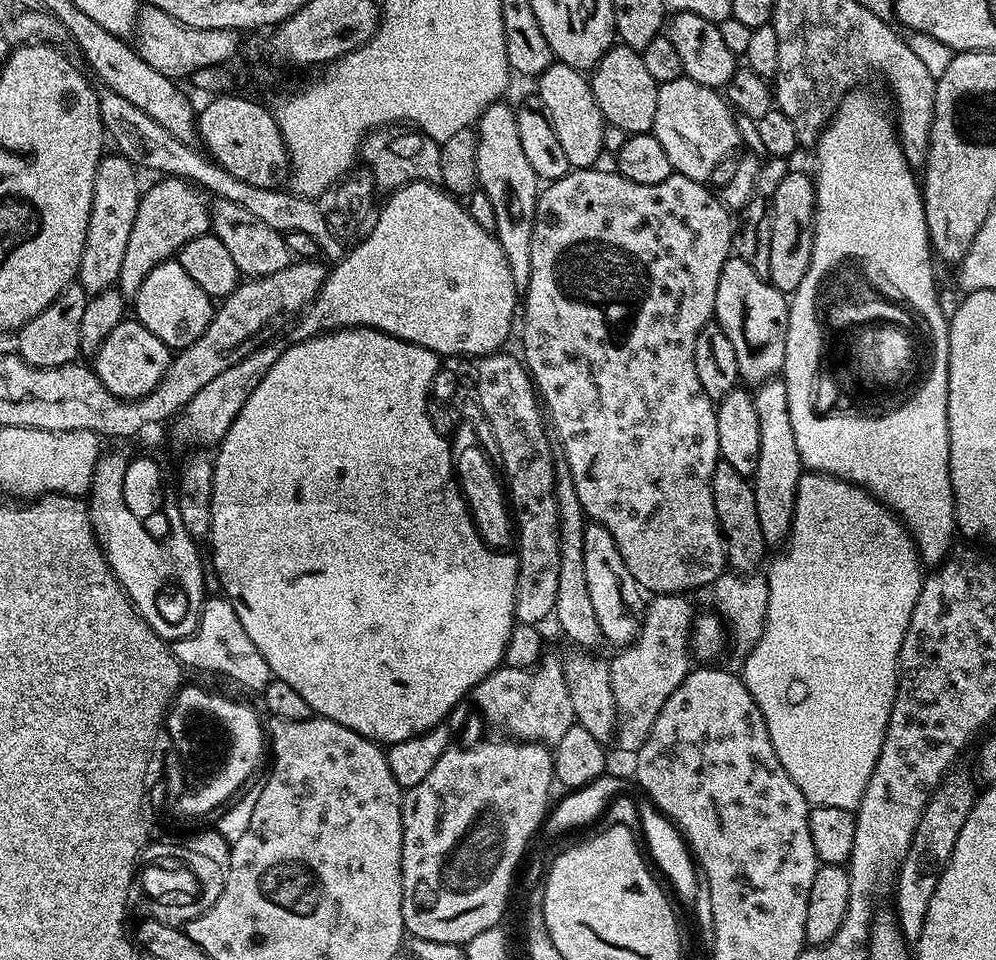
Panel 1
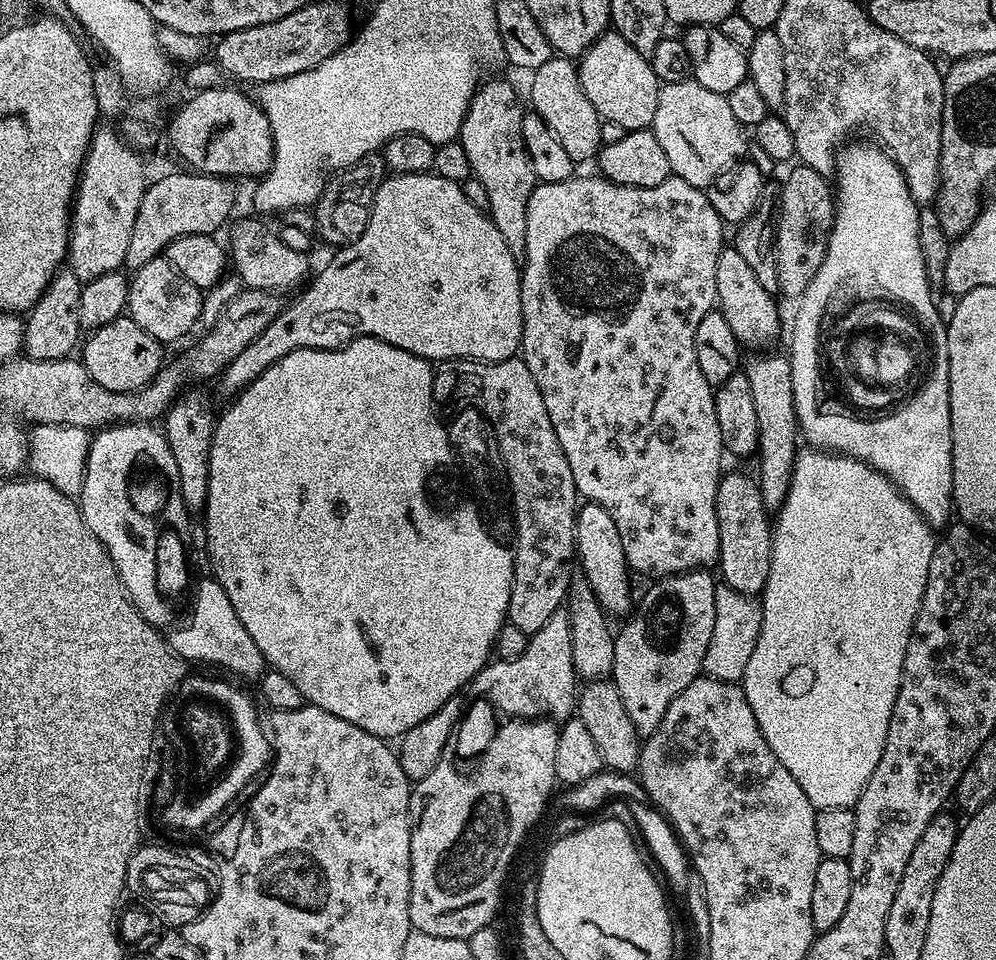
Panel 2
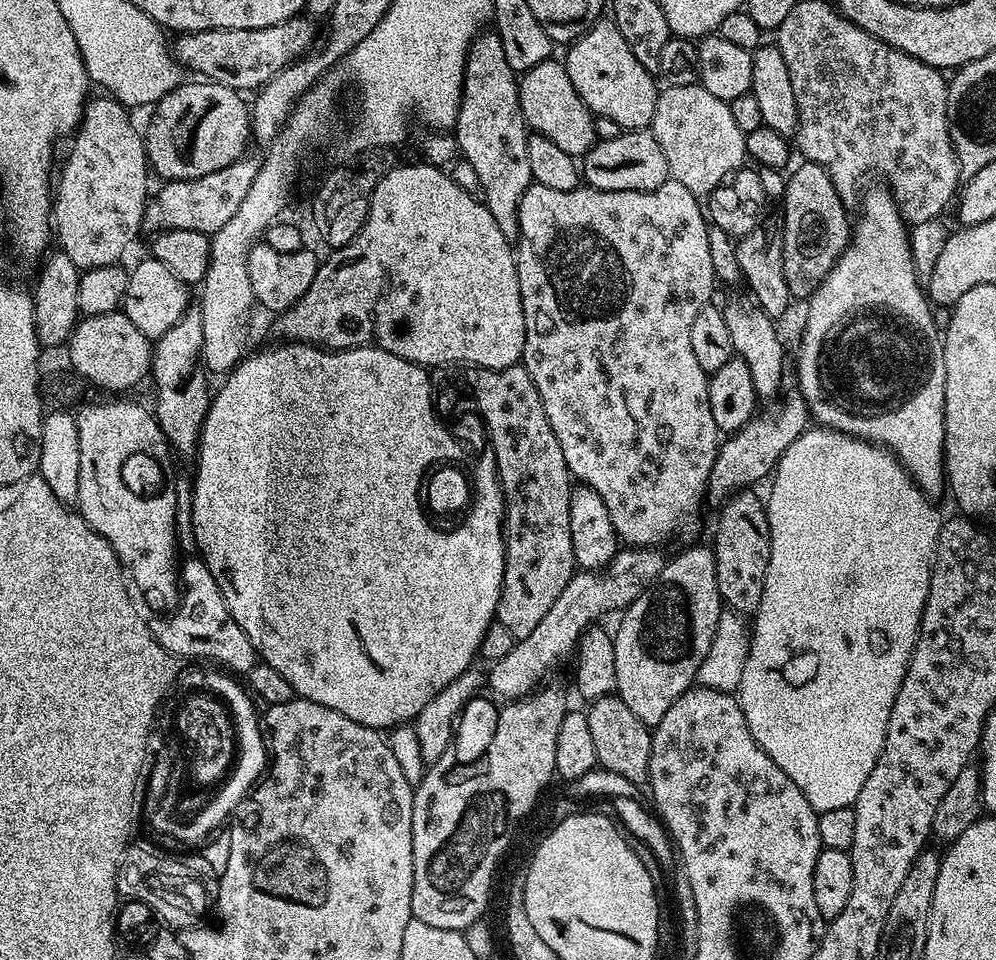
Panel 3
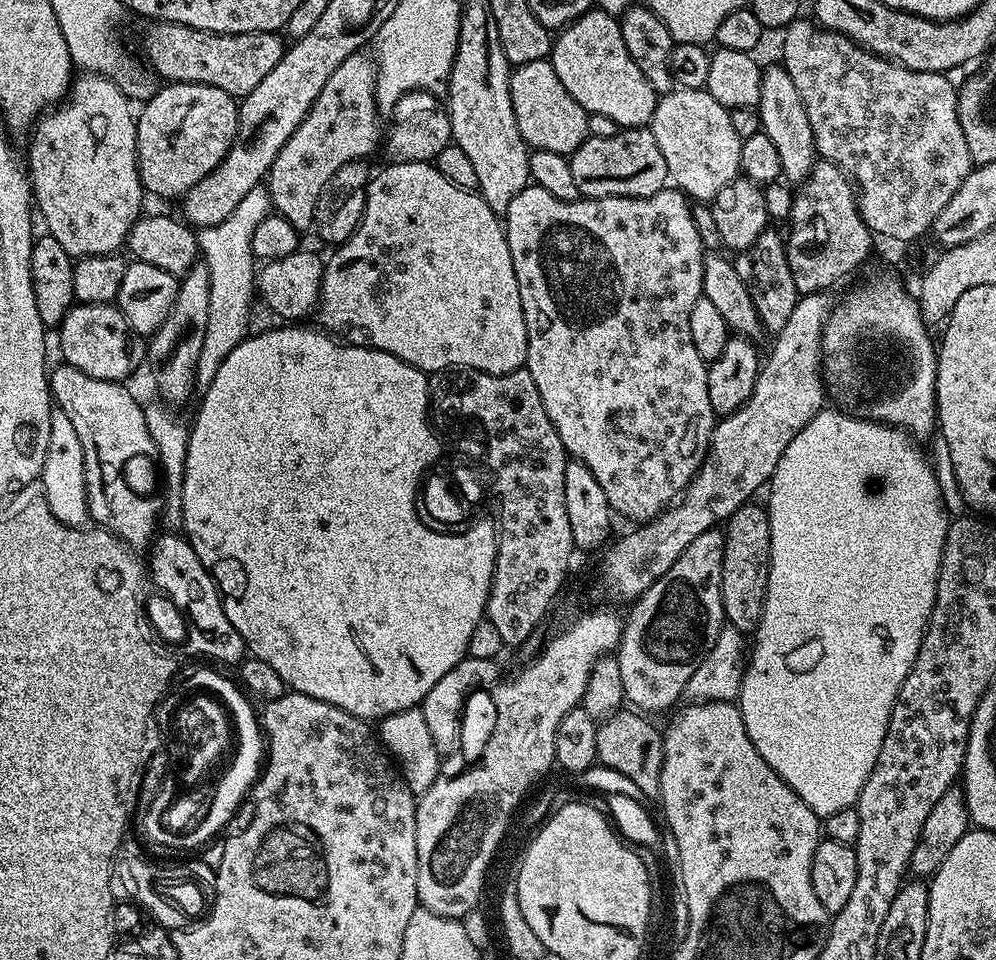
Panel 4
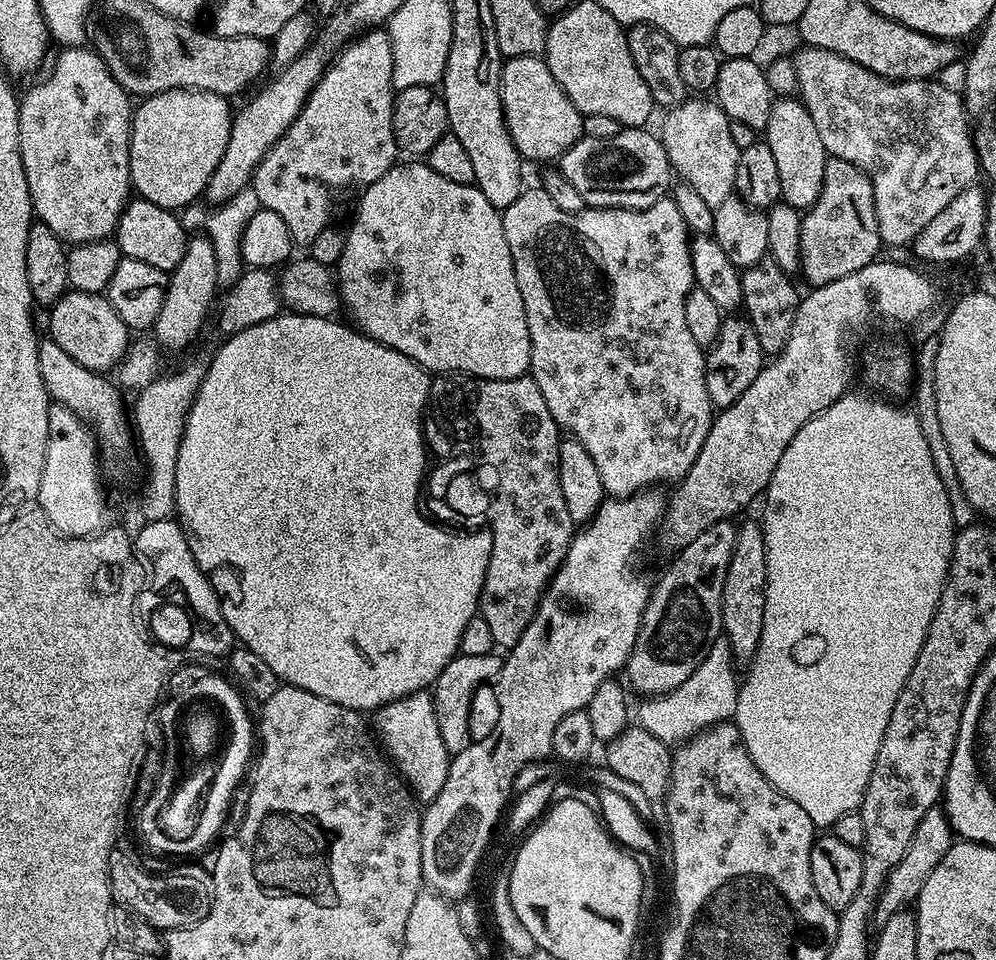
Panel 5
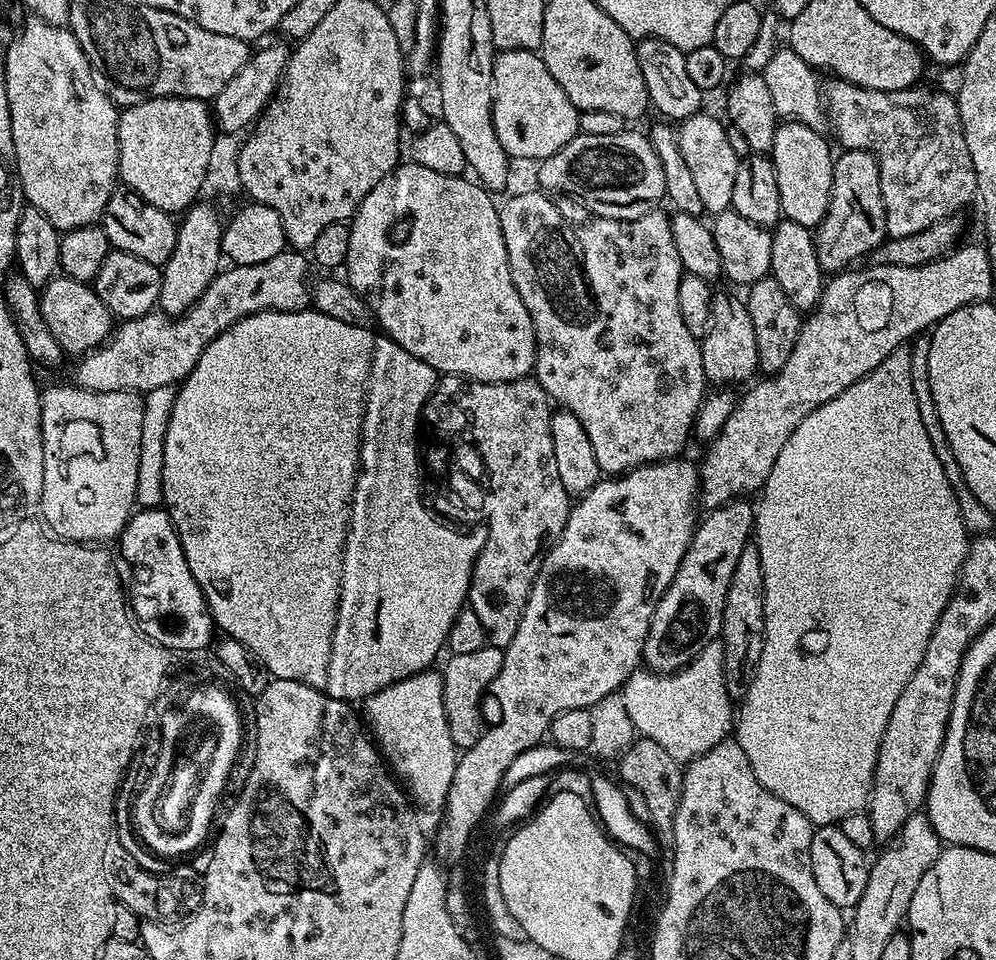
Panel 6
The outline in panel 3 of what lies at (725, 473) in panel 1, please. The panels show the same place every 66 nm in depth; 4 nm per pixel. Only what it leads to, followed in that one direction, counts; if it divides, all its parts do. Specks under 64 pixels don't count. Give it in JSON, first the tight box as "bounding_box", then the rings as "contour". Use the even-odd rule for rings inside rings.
{"bounding_box":[716,490,772,617],"contour":[[[737,490],[719,505],[720,517],[716,520],[716,573],[718,574],[718,590],[721,601],[731,611],[741,616],[751,617],[758,610],[762,602],[762,590],[766,586],[766,570],[770,566],[770,546],[772,545],[772,531],[768,521],[768,509],[765,501],[755,496],[752,490]]]}

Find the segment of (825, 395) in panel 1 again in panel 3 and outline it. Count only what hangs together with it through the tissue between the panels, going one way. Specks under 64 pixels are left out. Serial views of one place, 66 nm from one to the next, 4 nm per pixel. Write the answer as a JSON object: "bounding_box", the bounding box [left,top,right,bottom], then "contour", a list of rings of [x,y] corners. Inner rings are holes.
{"bounding_box":[796,187,946,498],"contour":[[[887,187],[872,188],[864,196],[864,217],[860,221],[855,221],[854,231],[850,236],[850,243],[845,248],[843,254],[838,258],[838,262],[826,274],[826,278],[816,287],[816,293],[809,296],[806,301],[808,313],[804,316],[804,333],[800,336],[800,353],[796,356],[796,376],[800,379],[798,385],[799,391],[805,400],[811,405],[810,412],[813,417],[816,416],[821,425],[828,426],[832,421],[832,408],[828,404],[816,404],[823,398],[824,392],[832,388],[832,400],[836,404],[849,404],[848,412],[852,416],[860,416],[857,420],[840,420],[835,421],[834,427],[837,432],[846,432],[849,436],[856,436],[860,440],[869,440],[872,444],[878,444],[882,448],[887,448],[901,464],[905,470],[911,474],[913,480],[923,492],[928,493],[929,497],[936,498],[940,491],[946,488],[946,473],[944,470],[944,395],[946,394],[946,362],[944,361],[944,342],[942,339],[941,329],[936,329],[936,320],[932,317],[934,311],[925,289],[922,287],[922,280],[916,277],[916,264],[912,261],[912,244],[908,241],[909,225],[900,217],[898,206],[894,202],[891,192]],[[832,296],[860,296],[860,305],[852,304],[843,312],[840,308],[832,308]],[[845,320],[848,324],[856,324],[857,332],[848,332],[845,336],[835,336],[832,333],[832,324],[840,324]],[[876,320],[876,336],[872,332],[867,332],[868,324]],[[888,323],[892,323],[892,332],[888,329]],[[832,347],[837,348],[837,352],[832,356]],[[848,351],[848,352],[847,352]],[[860,352],[868,352],[863,356]],[[856,388],[856,389],[852,389]],[[888,404],[888,408],[887,408]]]}

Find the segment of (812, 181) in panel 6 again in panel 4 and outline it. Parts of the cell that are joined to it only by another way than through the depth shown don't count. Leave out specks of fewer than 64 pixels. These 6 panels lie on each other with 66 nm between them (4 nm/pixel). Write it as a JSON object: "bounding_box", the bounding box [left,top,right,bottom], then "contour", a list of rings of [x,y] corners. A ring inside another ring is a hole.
{"bounding_box":[757,64,816,184],"contour":[[[782,64],[767,66],[761,71],[759,84],[759,102],[757,104],[760,129],[770,142],[777,147],[778,156],[782,161],[781,175],[792,184],[803,183],[809,170],[816,161],[816,144],[813,141],[813,130],[810,127],[806,110],[798,95],[798,90],[791,81],[790,74]]]}

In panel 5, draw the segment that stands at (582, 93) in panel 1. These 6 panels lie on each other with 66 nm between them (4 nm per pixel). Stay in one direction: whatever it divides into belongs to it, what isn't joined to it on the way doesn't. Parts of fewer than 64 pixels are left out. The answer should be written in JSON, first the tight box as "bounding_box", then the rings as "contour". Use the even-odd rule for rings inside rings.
{"bounding_box":[500,56,584,161],"contour":[[[514,56],[503,61],[500,97],[508,133],[525,161],[559,161],[562,153],[584,136],[584,116],[558,86],[550,66],[540,56]]]}

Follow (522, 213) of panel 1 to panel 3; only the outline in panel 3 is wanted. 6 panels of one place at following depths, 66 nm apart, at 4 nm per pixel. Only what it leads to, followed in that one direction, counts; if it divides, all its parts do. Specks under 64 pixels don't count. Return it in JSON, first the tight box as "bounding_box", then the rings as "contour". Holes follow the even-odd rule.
{"bounding_box":[454,30,534,242],"contour":[[[484,30],[472,39],[468,48],[468,61],[464,64],[464,86],[460,89],[460,109],[454,129],[455,147],[459,155],[478,174],[482,182],[480,196],[484,205],[494,214],[498,230],[510,242],[518,236],[518,206],[522,194],[534,182],[530,174],[530,161],[526,159],[526,146],[530,129],[520,109],[520,90],[517,73],[506,62],[502,38],[494,30]]]}

